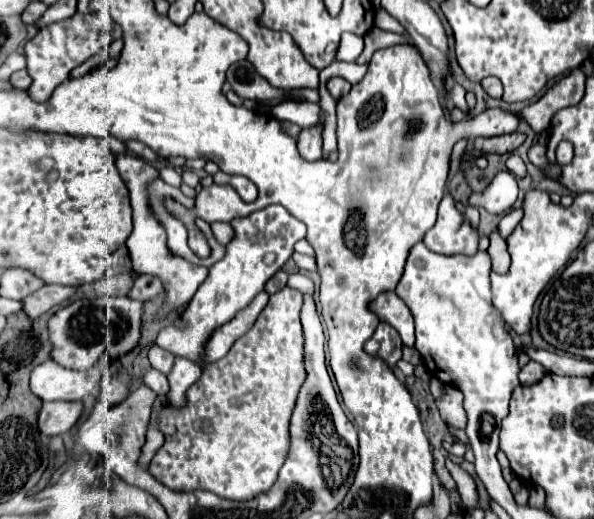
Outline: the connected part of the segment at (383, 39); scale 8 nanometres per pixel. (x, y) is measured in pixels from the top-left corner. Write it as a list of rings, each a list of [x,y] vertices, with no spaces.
[[[371,28],[365,34],[365,50],[361,52],[361,56],[355,62],[367,64],[375,50],[389,48],[389,46],[395,46],[395,44],[413,44],[413,40],[407,34],[391,34],[391,32],[385,32],[381,28]]]

